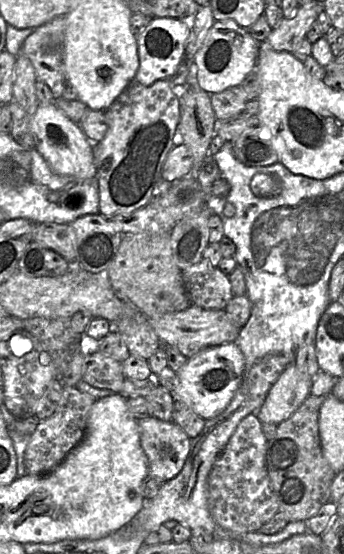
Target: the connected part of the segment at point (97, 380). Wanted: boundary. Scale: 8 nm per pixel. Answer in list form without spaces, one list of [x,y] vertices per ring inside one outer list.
[[[97,350],[89,352],[83,381],[95,388],[120,394],[125,378],[121,362]]]

